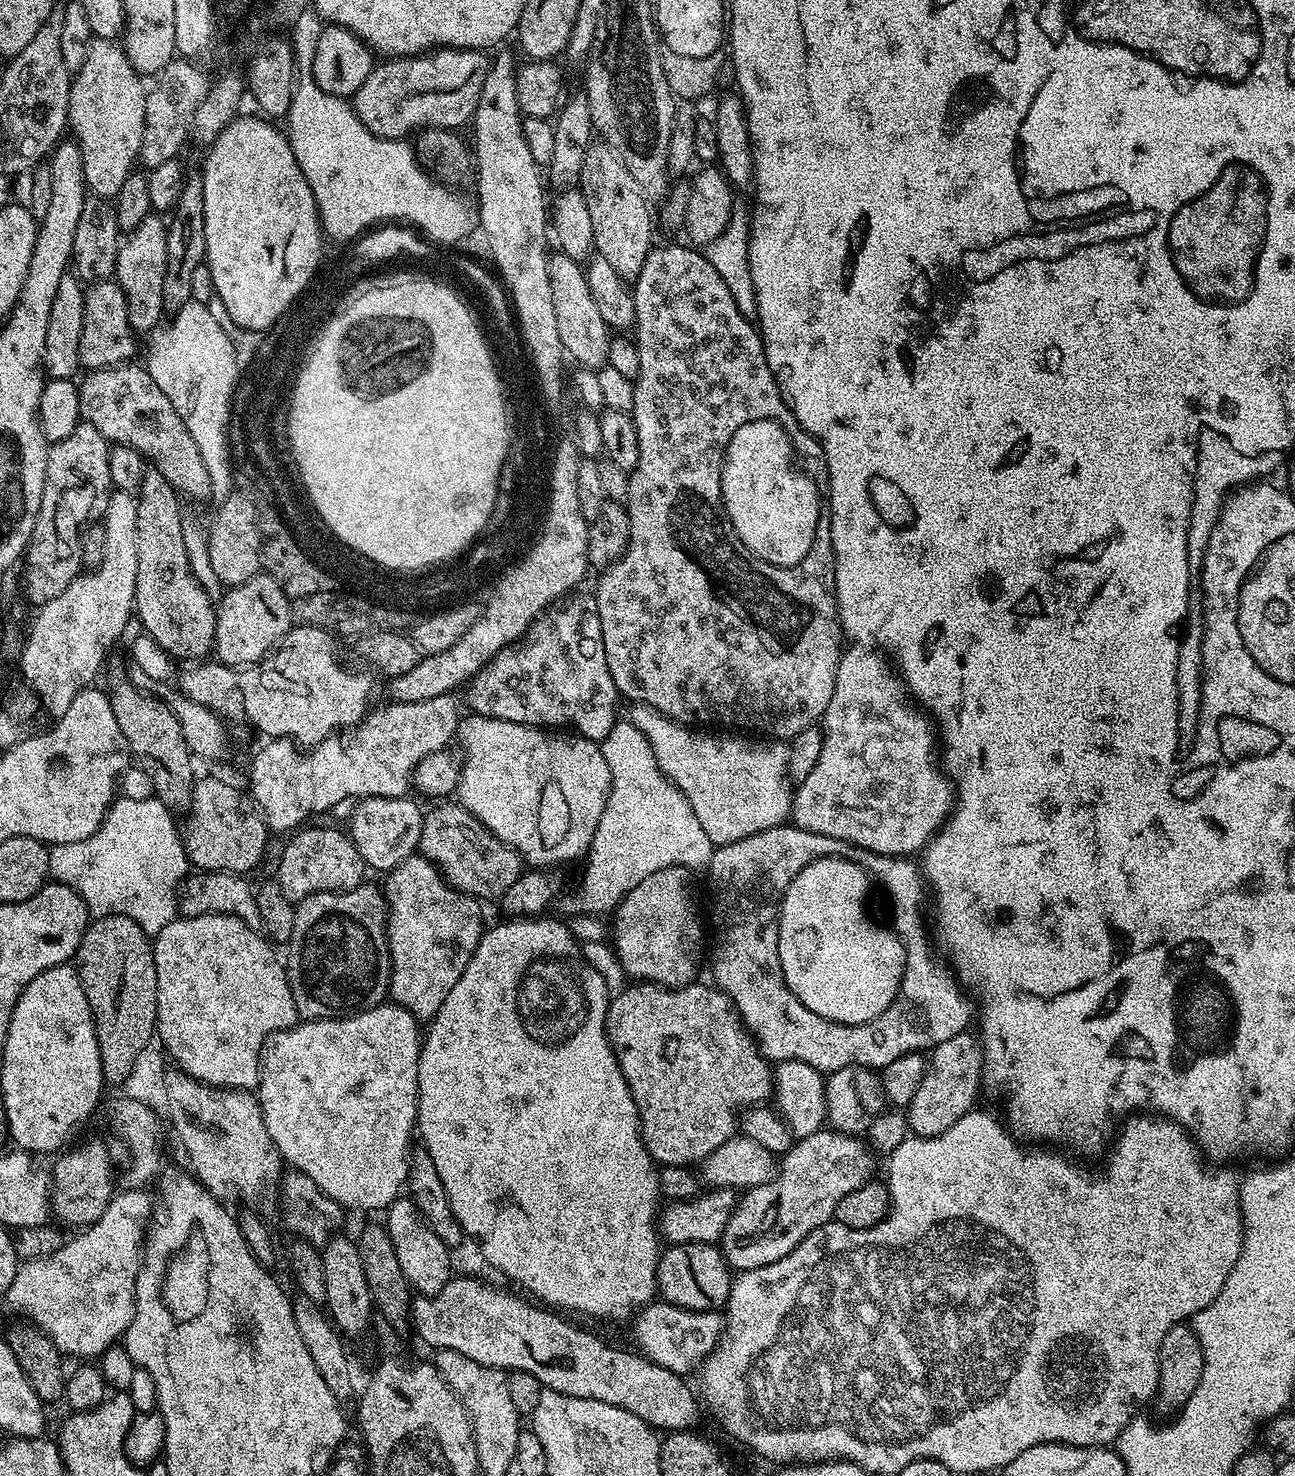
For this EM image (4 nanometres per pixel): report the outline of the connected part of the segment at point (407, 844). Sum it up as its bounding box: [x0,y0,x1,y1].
[350,796,425,874]

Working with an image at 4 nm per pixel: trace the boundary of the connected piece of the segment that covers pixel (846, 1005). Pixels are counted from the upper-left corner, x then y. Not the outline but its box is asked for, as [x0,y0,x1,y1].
[778,857,906,1026]

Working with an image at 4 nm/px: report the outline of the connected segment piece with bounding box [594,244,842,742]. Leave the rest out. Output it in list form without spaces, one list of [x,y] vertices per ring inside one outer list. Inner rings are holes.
[[[668,244],[665,248],[660,246],[653,247],[649,252],[646,262],[642,266],[642,270],[638,274],[638,278],[634,282],[631,289],[634,300],[634,310],[636,311],[636,320],[634,325],[634,343],[638,354],[638,374],[639,377],[634,381],[635,388],[633,390],[633,408],[630,413],[633,426],[637,432],[637,446],[640,453],[638,454],[638,462],[636,468],[630,472],[628,477],[628,501],[626,507],[628,509],[628,521],[630,522],[630,538],[628,539],[628,548],[622,555],[616,559],[613,564],[609,564],[607,568],[599,573],[600,581],[596,584],[596,592],[594,591],[594,599],[596,602],[596,613],[602,622],[602,646],[606,650],[606,666],[610,666],[610,678],[614,678],[614,686],[617,693],[621,697],[624,696],[628,702],[645,704],[654,710],[658,710],[663,716],[668,716],[678,724],[685,726],[712,726],[708,724],[725,724],[725,729],[740,730],[736,728],[745,728],[745,733],[759,734],[764,738],[771,738],[781,742],[791,741],[792,737],[797,736],[802,730],[813,727],[823,717],[826,706],[830,706],[830,698],[834,694],[834,682],[836,681],[836,671],[840,665],[842,655],[842,647],[840,648],[840,640],[842,641],[842,629],[840,626],[840,614],[836,611],[836,596],[828,596],[828,588],[784,588],[784,592],[796,592],[796,596],[788,596],[788,600],[760,600],[760,592],[764,592],[764,588],[776,588],[776,572],[780,569],[777,565],[768,565],[766,568],[760,568],[760,560],[757,564],[752,564],[752,560],[748,560],[748,556],[744,556],[744,588],[752,588],[752,592],[736,592],[736,588],[740,588],[740,568],[736,568],[736,552],[744,552],[746,546],[739,540],[738,534],[735,532],[734,526],[731,524],[727,511],[724,509],[722,494],[722,470],[724,462],[725,448],[731,440],[731,436],[740,426],[746,425],[748,422],[754,422],[755,419],[776,420],[783,426],[793,423],[792,412],[788,408],[788,404],[781,394],[780,388],[776,385],[774,374],[770,370],[770,366],[764,357],[764,339],[760,337],[760,329],[751,319],[742,316],[742,312],[735,305],[734,298],[730,294],[730,286],[726,286],[726,282],[722,282],[722,277],[718,274],[718,270],[714,270],[714,266],[710,266],[710,262],[704,257],[703,251],[697,250],[692,246],[686,248],[675,248],[674,245]]]

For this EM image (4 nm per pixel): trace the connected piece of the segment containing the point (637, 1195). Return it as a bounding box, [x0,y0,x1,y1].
[418,918,662,1321]

